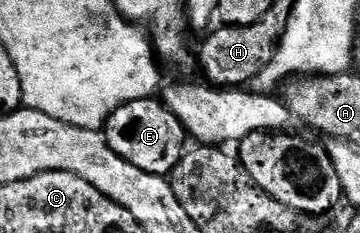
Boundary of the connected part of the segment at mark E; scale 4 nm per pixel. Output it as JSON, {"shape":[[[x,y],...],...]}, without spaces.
{"shape":[[[157,97],[136,99],[117,107],[105,123],[103,134],[111,149],[115,149],[123,161],[131,161],[135,169],[143,169],[152,175],[172,176],[187,147],[185,127],[179,117],[175,117],[175,113],[171,113],[171,109]]]}

